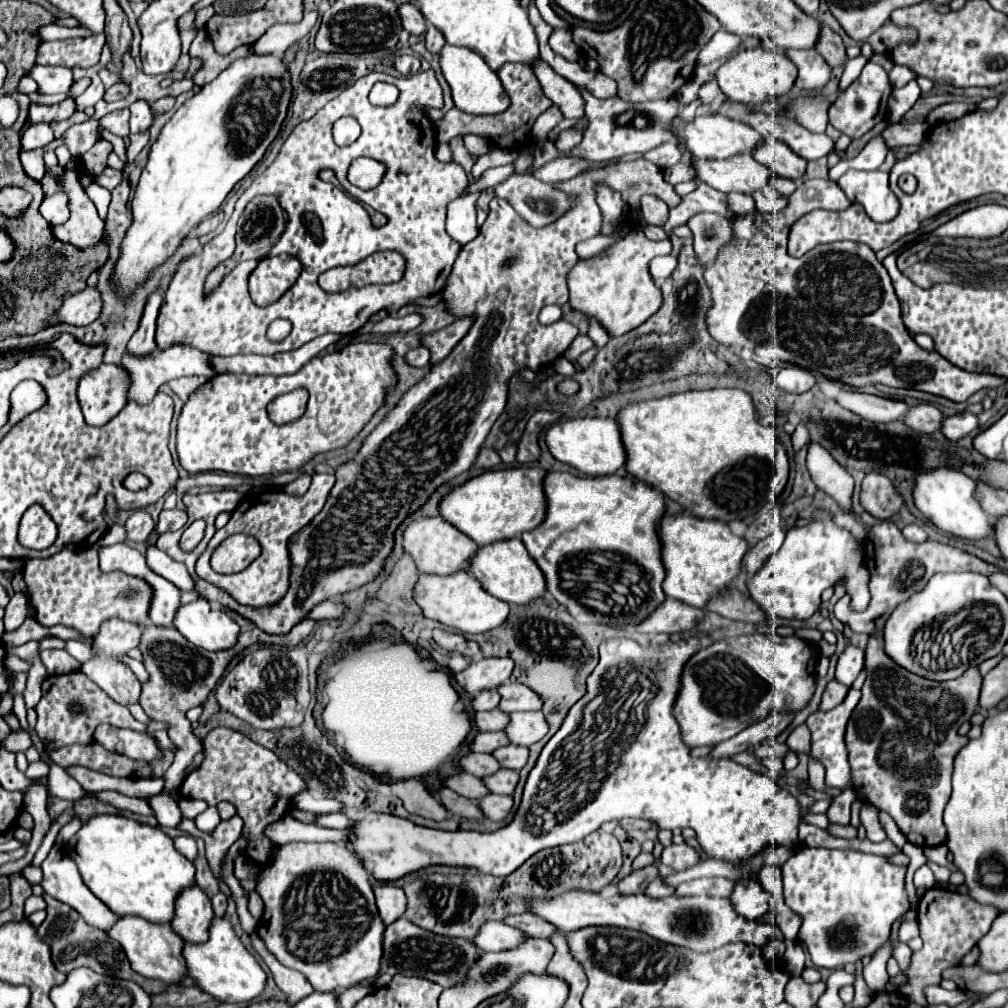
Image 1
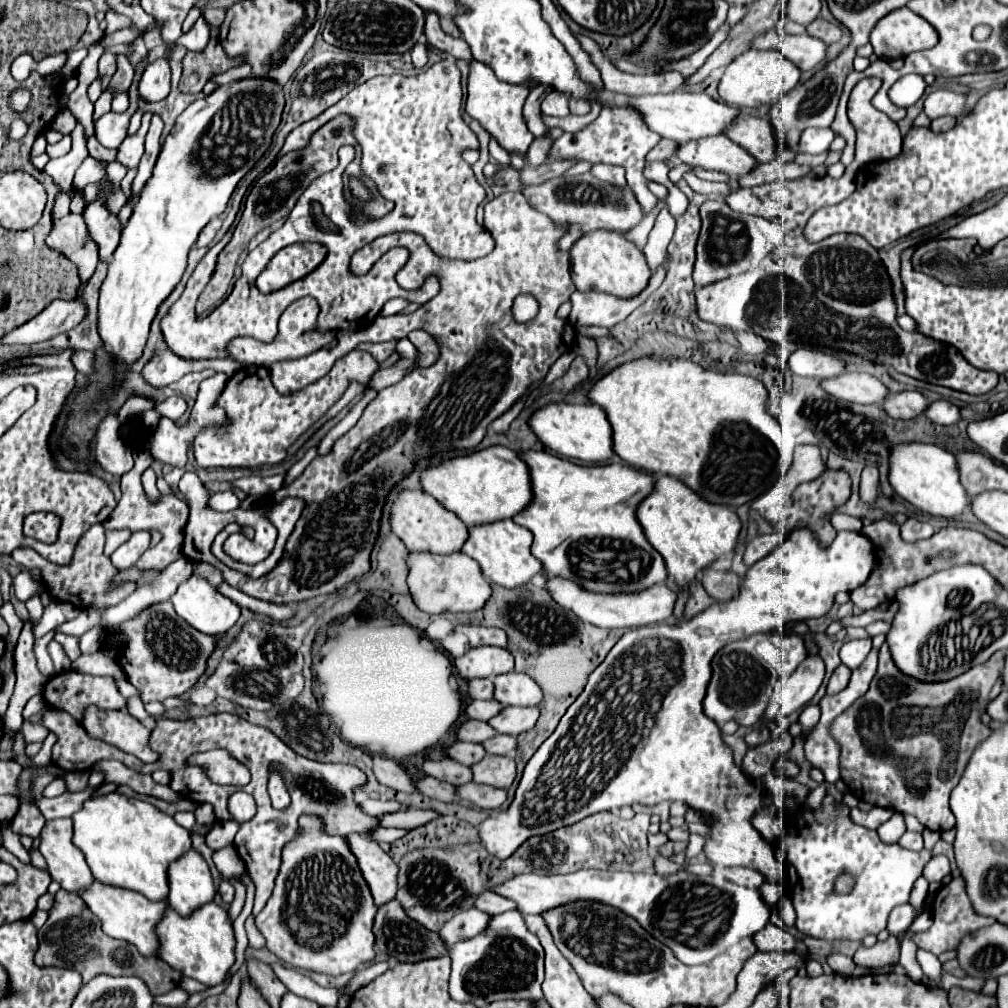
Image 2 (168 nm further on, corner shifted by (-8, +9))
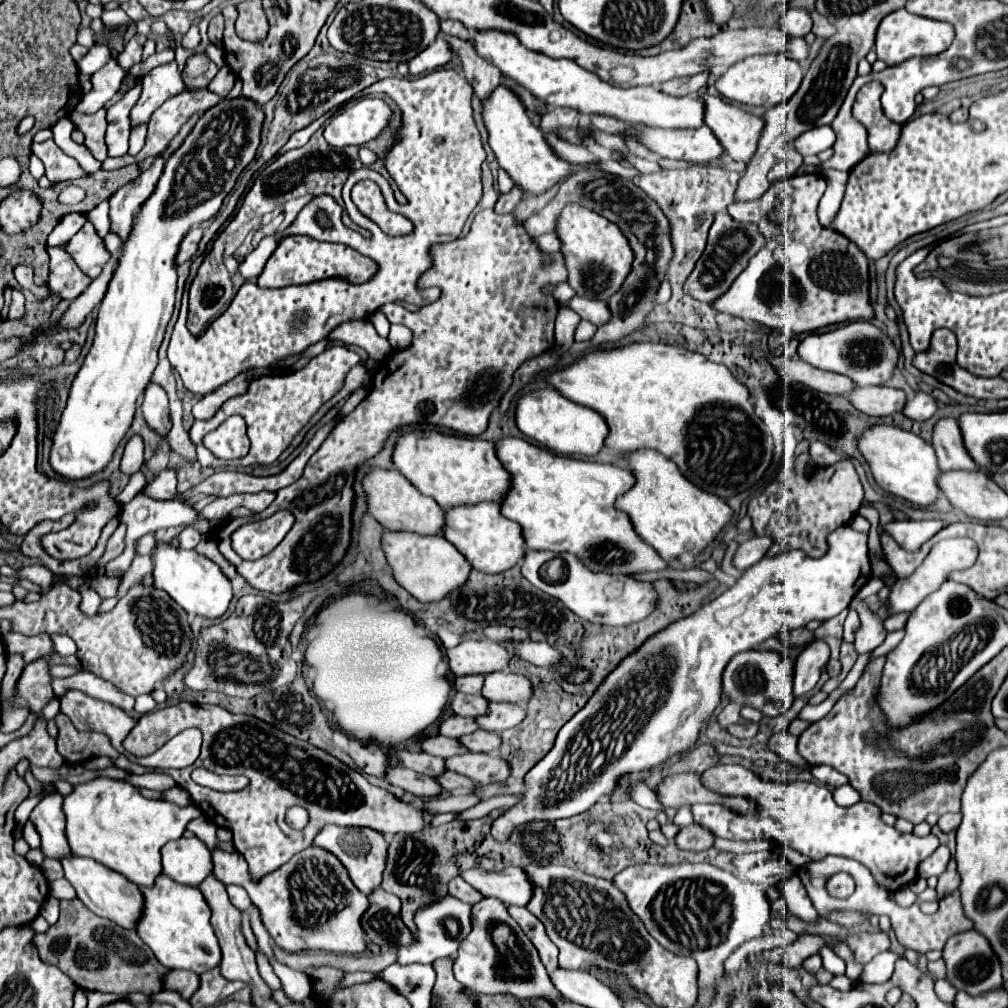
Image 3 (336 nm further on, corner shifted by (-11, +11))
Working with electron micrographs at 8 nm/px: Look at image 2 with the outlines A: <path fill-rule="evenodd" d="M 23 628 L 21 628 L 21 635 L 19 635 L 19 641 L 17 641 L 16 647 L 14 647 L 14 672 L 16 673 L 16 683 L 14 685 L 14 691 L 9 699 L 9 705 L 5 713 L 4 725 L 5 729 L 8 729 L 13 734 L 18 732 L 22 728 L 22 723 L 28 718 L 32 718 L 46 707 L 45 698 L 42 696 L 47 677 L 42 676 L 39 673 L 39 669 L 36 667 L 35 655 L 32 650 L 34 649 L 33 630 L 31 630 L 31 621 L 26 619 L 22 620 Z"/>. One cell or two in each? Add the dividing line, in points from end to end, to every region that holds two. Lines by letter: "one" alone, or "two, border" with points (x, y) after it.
A: two, border (41, 694), (33, 695), (26, 702), (21, 712), (24, 719)

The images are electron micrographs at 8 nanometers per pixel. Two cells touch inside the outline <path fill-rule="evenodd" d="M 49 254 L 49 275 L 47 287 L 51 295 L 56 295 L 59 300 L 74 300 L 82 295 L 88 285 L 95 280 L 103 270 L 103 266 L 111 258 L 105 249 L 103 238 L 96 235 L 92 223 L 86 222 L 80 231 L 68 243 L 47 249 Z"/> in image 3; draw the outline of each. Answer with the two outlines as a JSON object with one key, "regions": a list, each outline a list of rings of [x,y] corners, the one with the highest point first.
{"regions":[[[[86,222],[86,225],[65,243],[64,251],[92,280],[99,276],[103,266],[111,258],[111,254],[105,249],[104,239],[96,235],[96,230],[90,222]]],[[[65,245],[52,247],[47,249],[49,254],[49,275],[47,287],[51,295],[56,295],[59,300],[74,300],[82,295],[82,292],[92,283],[92,279],[88,278],[84,272],[76,266],[74,260],[70,258],[68,253],[64,251]]]]}

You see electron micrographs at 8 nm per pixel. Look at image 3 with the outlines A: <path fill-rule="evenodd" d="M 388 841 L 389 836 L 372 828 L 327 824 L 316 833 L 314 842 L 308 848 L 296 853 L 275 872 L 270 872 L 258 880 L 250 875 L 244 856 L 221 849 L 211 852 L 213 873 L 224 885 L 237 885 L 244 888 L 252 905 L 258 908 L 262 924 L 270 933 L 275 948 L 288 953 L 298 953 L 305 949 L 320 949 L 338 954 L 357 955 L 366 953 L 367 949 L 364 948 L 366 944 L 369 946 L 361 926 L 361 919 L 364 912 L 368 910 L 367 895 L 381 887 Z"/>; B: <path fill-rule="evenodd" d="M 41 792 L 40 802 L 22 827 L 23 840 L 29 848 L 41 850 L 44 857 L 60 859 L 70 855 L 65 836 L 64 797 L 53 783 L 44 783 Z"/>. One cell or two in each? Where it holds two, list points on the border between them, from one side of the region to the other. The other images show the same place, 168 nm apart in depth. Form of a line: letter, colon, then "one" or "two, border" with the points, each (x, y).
A: two, border (310, 845), (322, 847), (329, 851), (346, 869), (349, 879), (366, 895)
B: two, border (29, 821), (39, 835), (41, 849)

